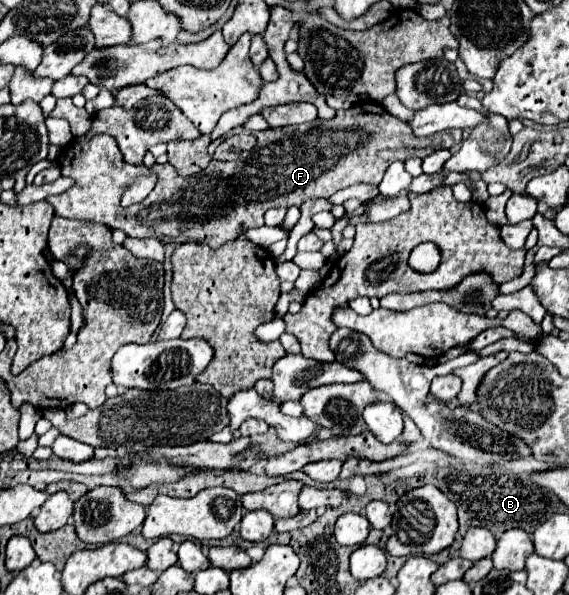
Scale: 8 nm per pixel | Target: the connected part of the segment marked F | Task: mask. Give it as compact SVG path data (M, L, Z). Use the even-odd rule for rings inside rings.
M359 100L355 106L349 110L337 110L335 118L331 120L313 120L309 124L301 126L283 126L283 128L269 128L255 132L257 136L257 146L249 152L241 152L237 160L231 162L219 162L211 160L205 170L193 176L179 176L177 170L167 162L167 164L155 164L153 170L145 166L131 166L125 162L123 154L119 152L119 146L113 136L101 134L97 138L87 140L85 136L75 138L71 144L61 148L61 154L57 162L61 162L61 170L65 176L73 178L77 186L69 188L69 192L61 196L47 198L57 216L63 218L73 218L73 220L89 220L89 222L101 222L111 228L123 230L127 236L135 238L157 238L163 244L173 242L173 244L185 244L185 242L201 242L201 244L211 244L213 250L221 248L225 242L231 242L239 238L243 232L249 228L261 226L263 224L263 214L269 208L275 206L301 206L305 200L315 200L315 198L329 198L337 190L347 188L351 184L359 182L369 182L369 184L379 184L385 170L393 160L407 160L413 156L425 158L429 152L423 150L435 150L435 148L451 148L461 142L461 130L445 130L435 136L419 138L413 134L413 128L409 122L403 122L395 116L391 116L381 104L373 100ZM145 174L155 174L157 184L153 188L153 194L145 198L143 202L123 208L121 196L123 192L139 178Z

